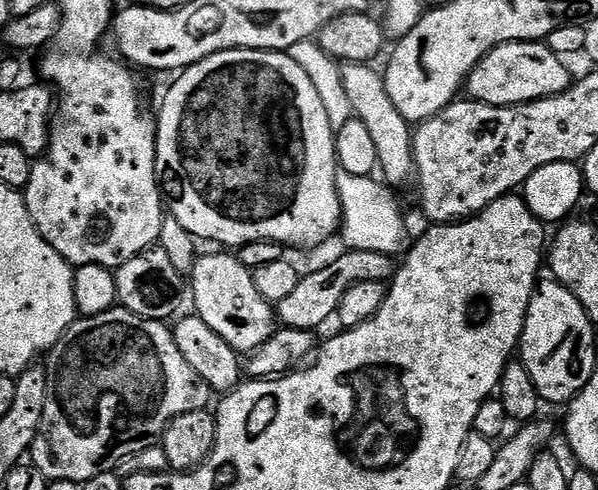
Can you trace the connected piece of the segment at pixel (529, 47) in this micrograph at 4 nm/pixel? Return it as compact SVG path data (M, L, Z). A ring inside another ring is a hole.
M545 42L505 43L492 49L480 60L464 87L467 92L470 90L471 100L488 105L511 107L517 103L531 103L568 90L572 76L562 63L565 63L563 56L552 53Z

